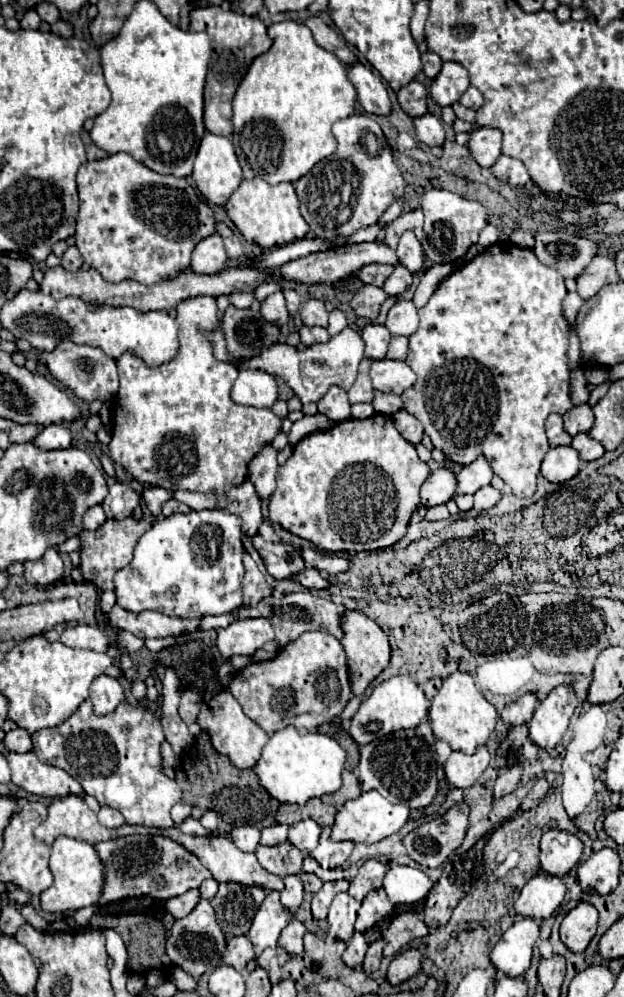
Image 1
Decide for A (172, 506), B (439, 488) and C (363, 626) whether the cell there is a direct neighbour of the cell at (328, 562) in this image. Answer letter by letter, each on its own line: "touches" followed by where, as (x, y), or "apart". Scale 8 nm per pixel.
A: apart
B: apart
C: apart

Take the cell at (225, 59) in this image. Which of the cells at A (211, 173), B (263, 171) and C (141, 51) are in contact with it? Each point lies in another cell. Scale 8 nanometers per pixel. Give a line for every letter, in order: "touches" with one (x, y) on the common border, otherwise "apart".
A: touches (217, 134)
B: touches (243, 77)
C: touches (207, 73)

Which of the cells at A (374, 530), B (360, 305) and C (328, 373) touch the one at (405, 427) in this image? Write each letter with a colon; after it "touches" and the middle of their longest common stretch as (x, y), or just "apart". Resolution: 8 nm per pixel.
A: touches (399, 432)
B: apart
C: apart

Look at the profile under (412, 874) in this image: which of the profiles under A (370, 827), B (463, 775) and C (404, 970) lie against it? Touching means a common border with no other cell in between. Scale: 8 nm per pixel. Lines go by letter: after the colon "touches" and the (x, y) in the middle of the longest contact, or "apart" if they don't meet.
A: apart
B: apart
C: apart

